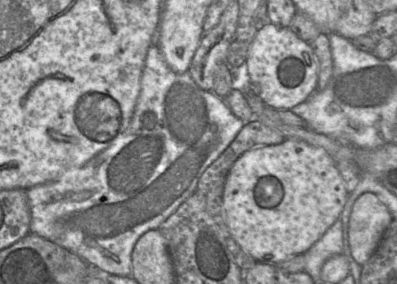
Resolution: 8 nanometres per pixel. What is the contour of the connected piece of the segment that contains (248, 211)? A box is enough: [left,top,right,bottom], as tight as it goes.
[223,139,350,264]

